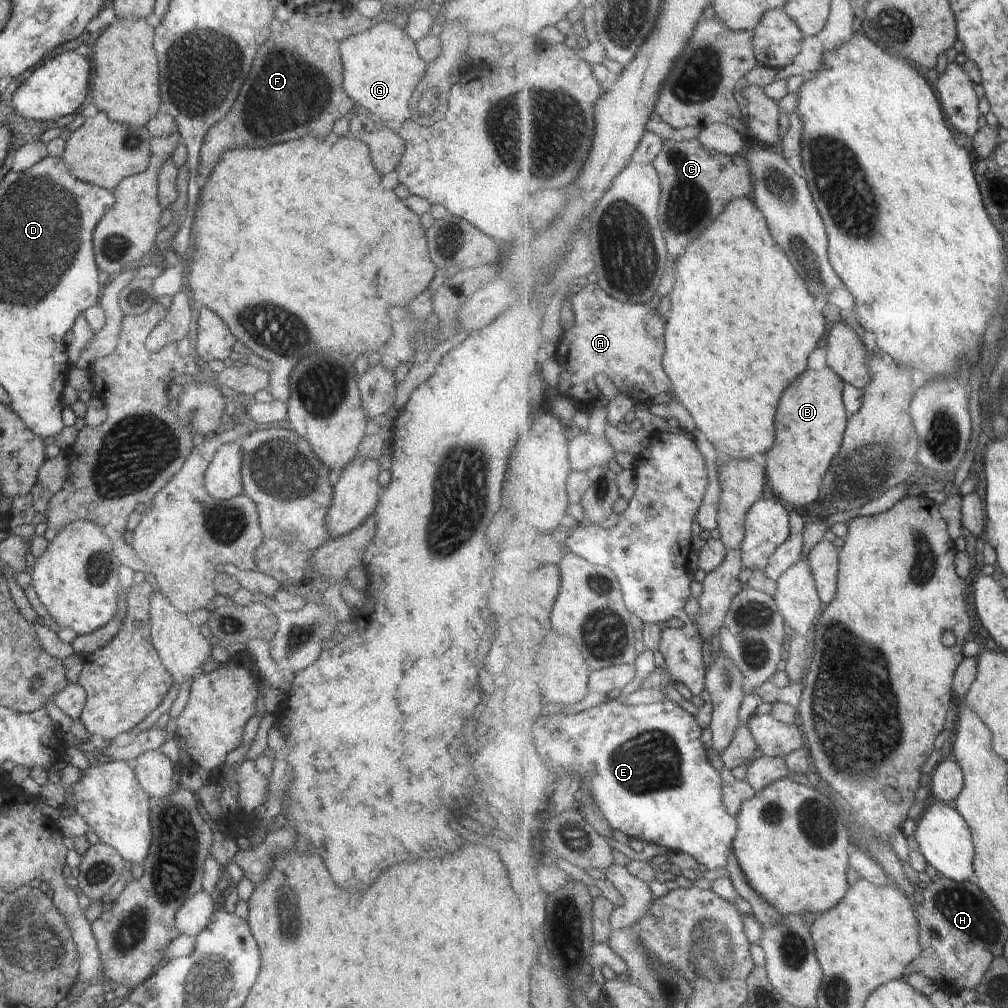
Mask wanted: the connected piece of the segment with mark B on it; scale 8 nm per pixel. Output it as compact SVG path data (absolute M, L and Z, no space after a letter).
M827 364L821 370L808 370L794 388L786 390L778 414L778 442L765 454L769 490L782 502L801 507L820 498L824 476L841 453L849 429L846 384L845 378Z

